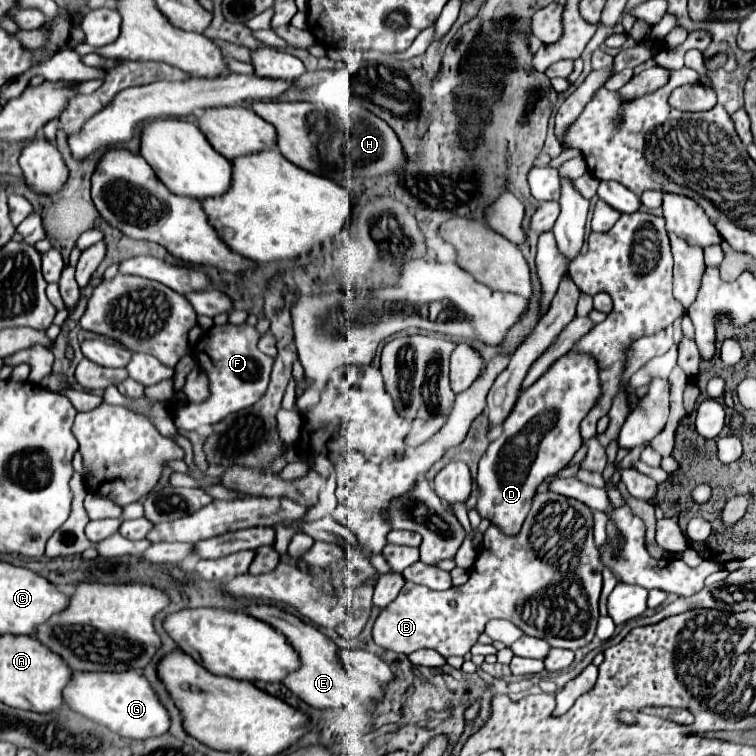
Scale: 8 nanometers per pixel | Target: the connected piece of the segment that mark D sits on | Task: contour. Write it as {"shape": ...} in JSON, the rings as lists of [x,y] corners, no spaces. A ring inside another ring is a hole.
{"shape":[[[568,351],[566,355],[562,355],[532,387],[522,391],[512,413],[502,423],[502,435],[488,445],[488,451],[480,459],[478,477],[476,477],[480,489],[480,499],[476,503],[478,515],[482,519],[488,519],[492,525],[496,525],[504,535],[510,537],[518,535],[536,497],[538,485],[542,485],[546,477],[562,471],[572,461],[576,451],[582,447],[580,423],[600,397],[602,397],[602,387],[598,375],[598,361],[592,355],[578,351]]]}

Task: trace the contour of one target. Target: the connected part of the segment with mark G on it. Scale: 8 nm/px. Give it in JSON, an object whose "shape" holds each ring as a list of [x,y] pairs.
{"shape":[[[74,671],[72,679],[62,691],[64,705],[94,723],[108,727],[110,731],[128,739],[150,739],[168,731],[170,717],[158,697],[152,693],[148,681],[138,671],[122,673],[82,673]]]}

